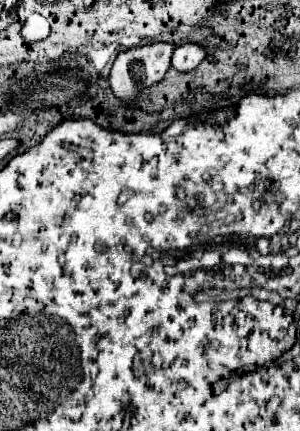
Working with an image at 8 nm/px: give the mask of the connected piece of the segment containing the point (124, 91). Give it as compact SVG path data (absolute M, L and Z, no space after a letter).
M148 44L122 52L110 70L110 88L126 104L138 104L142 90L164 80L170 68L172 44Z

